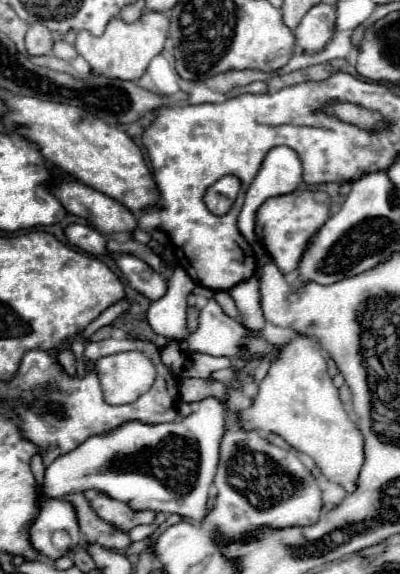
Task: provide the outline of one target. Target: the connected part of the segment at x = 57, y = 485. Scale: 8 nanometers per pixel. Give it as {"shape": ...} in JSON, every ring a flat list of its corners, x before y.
{"shape":[[206,398,202,406,186,418,174,422,158,422,146,424,138,420,130,420,120,424,116,430,90,436,76,450,58,456,44,474,44,494,48,498,62,498,66,494,98,490,114,500,128,504,132,510,152,510,166,514,180,514,192,518,196,522,206,516,208,502,208,486,214,480,218,466,218,448,224,432,224,406,220,400]]}

